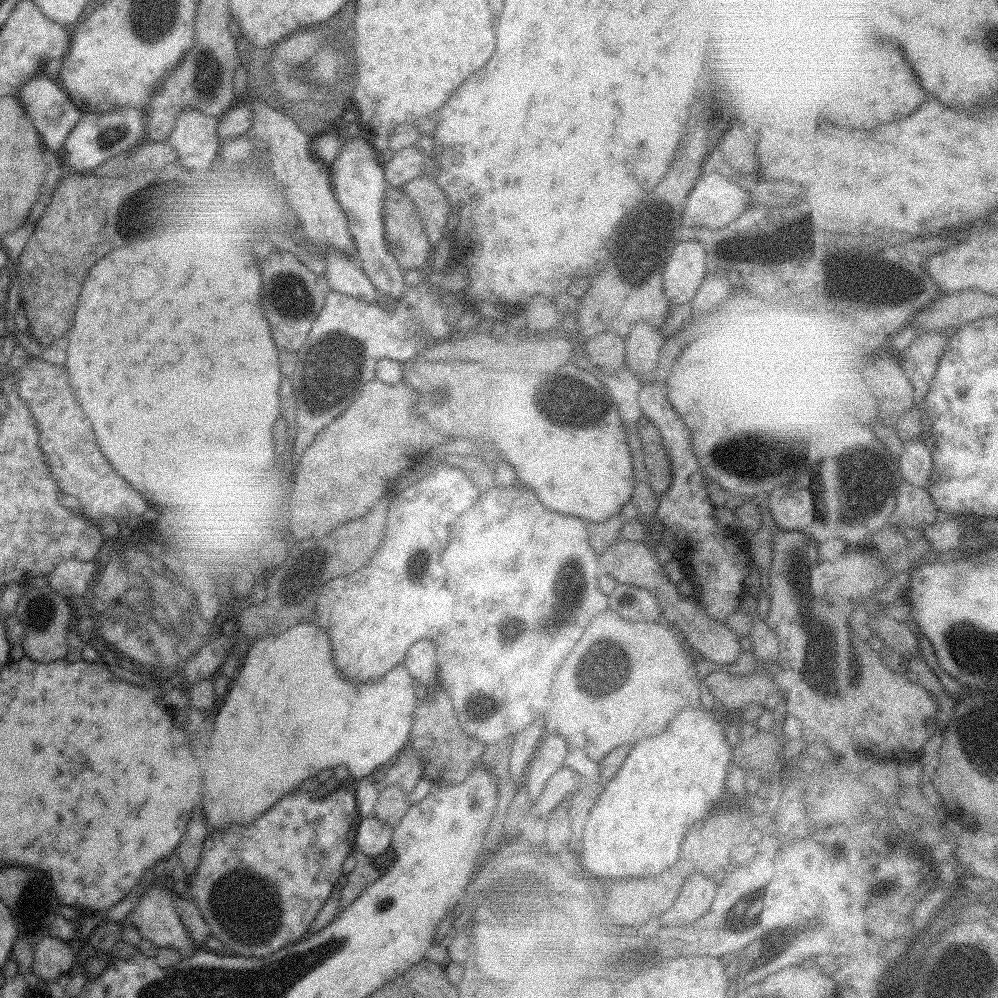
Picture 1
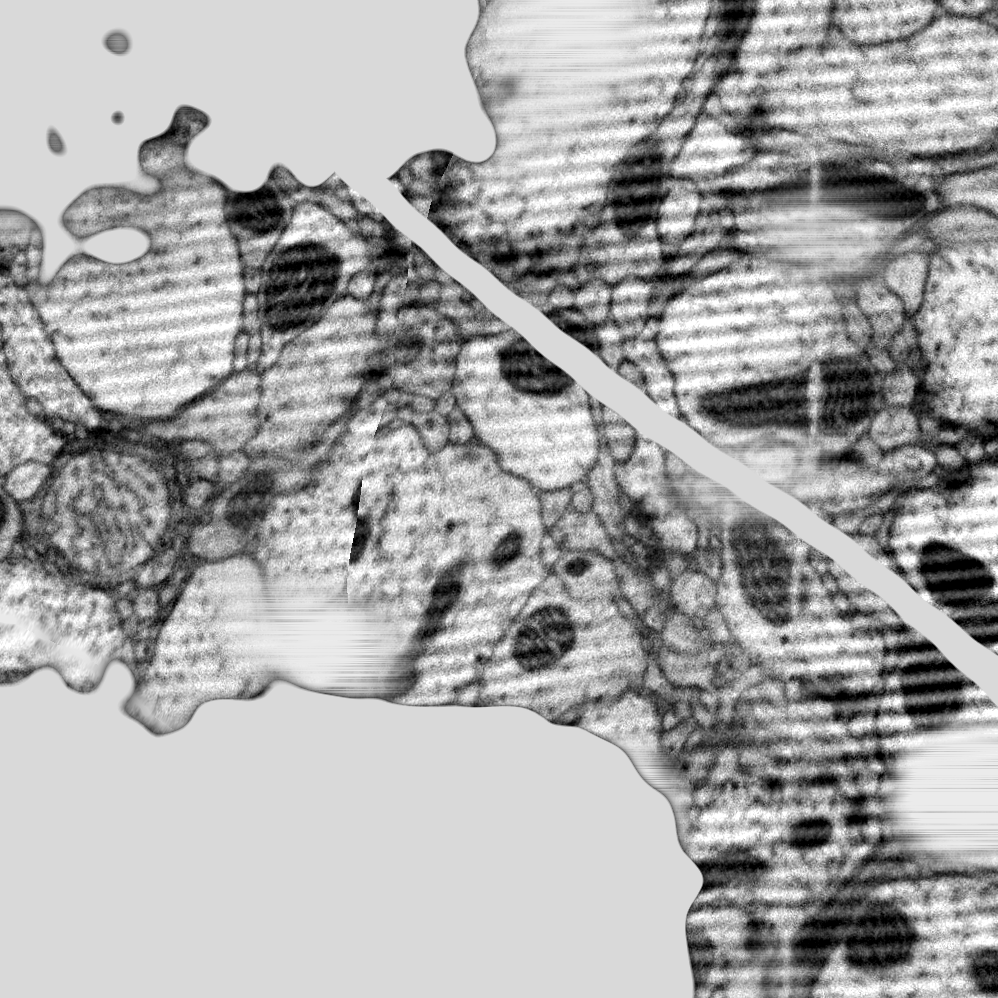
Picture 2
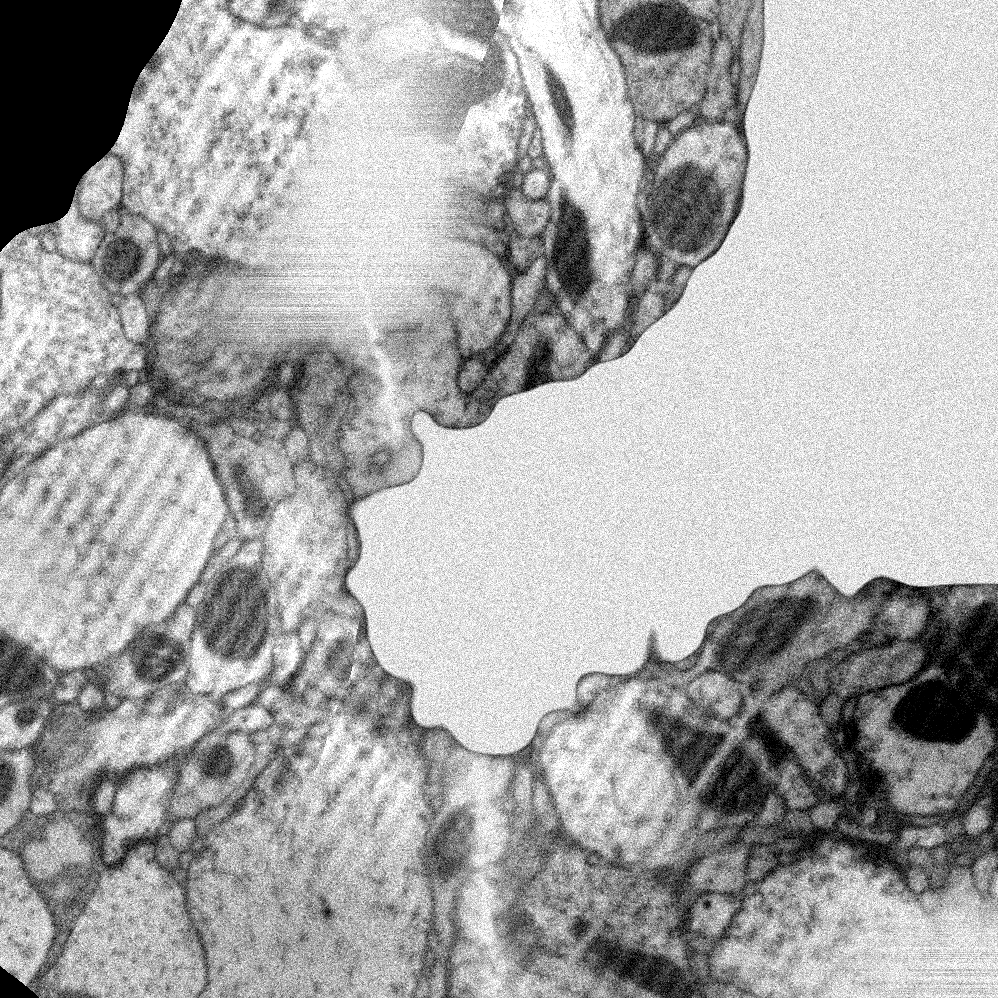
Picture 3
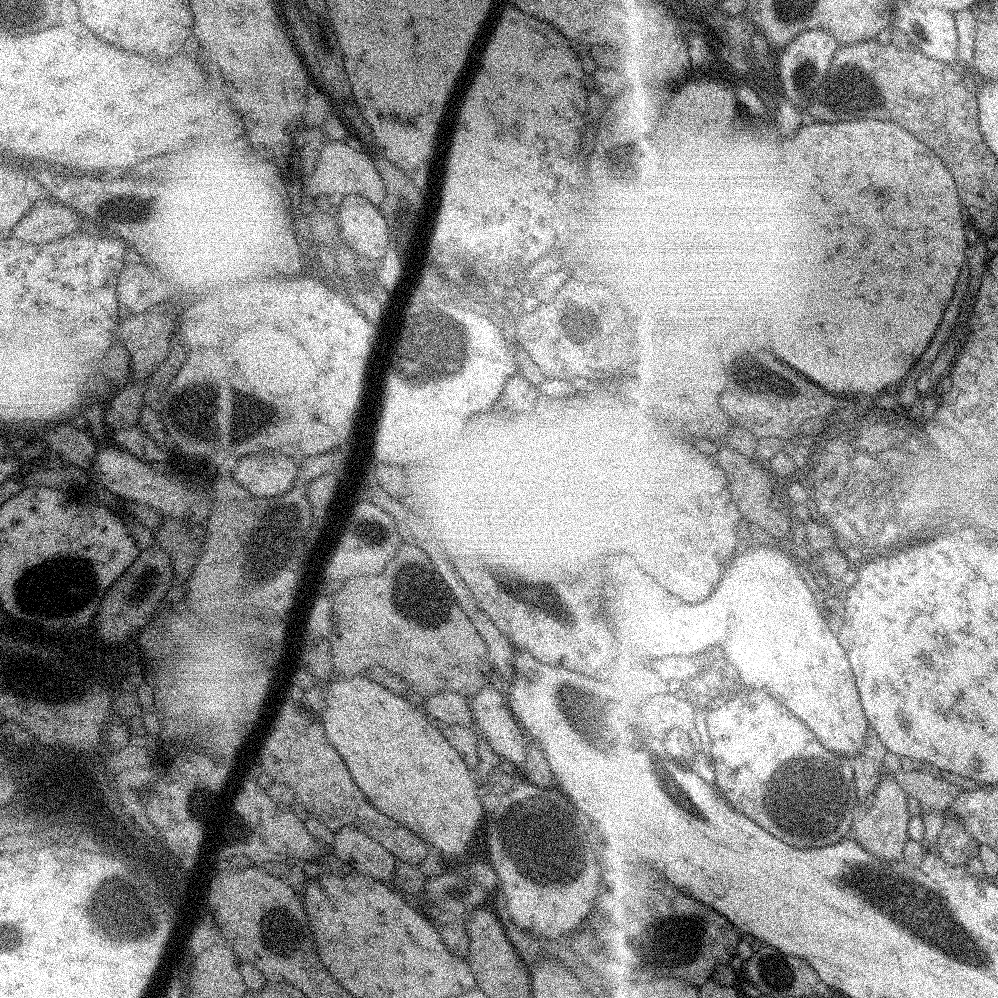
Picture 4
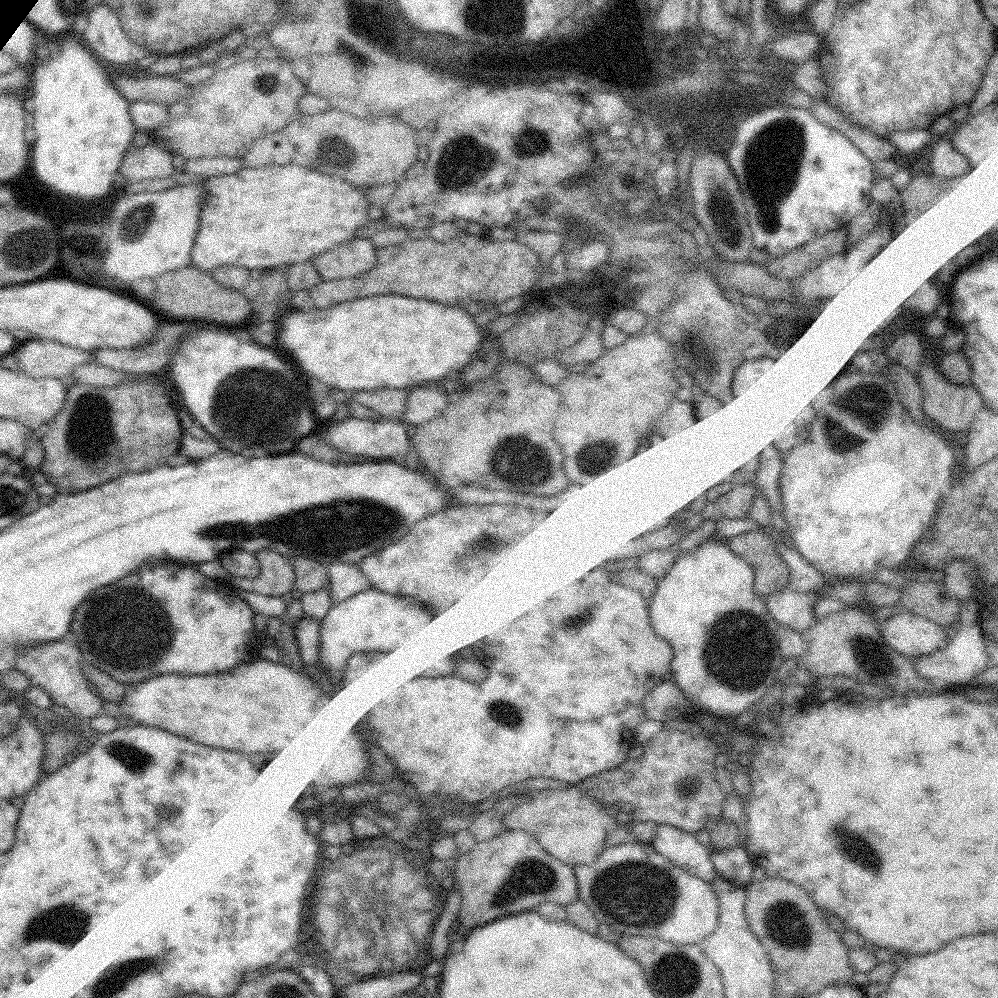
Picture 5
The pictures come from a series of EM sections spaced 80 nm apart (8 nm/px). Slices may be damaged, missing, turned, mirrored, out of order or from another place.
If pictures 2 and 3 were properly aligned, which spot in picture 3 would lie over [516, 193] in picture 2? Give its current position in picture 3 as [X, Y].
[351, 781]

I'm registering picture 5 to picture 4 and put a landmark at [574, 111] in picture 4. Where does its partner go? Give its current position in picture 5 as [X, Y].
[858, 914]

